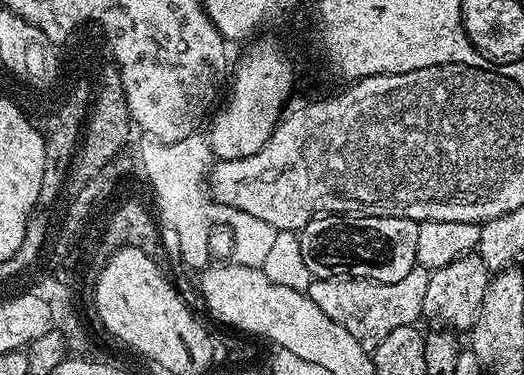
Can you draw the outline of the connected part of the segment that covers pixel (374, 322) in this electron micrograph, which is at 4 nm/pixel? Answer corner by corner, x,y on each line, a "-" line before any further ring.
415,268
404,276
404,280
396,280
396,284
380,284
367,278
352,278
349,276
327,276
314,278
309,286
310,298
336,324
348,328
352,336
361,344
363,350
374,351
392,332
392,328
415,325
422,318
424,296
428,293
428,280
431,271
425,268

